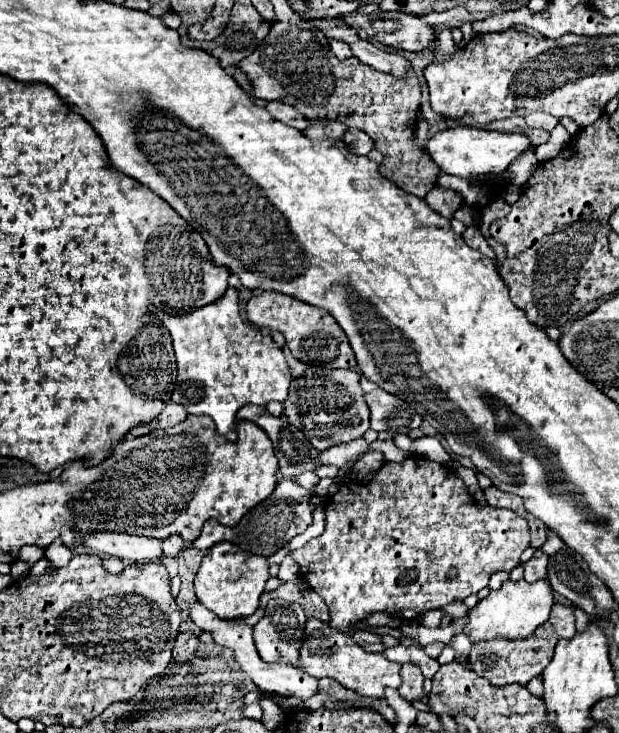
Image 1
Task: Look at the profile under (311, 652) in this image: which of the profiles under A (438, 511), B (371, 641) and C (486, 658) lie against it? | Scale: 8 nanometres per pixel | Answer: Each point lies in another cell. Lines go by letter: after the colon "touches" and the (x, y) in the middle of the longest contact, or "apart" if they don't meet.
A: touches (336, 629)
B: touches (362, 647)
C: apart

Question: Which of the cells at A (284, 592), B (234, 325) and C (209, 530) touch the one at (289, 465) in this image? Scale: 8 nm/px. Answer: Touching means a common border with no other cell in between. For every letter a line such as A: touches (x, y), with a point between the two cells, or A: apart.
A: apart
B: touches (247, 404)
C: touches (288, 477)

